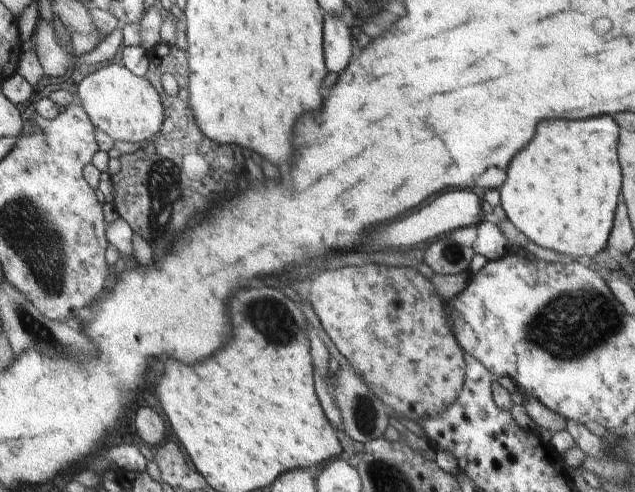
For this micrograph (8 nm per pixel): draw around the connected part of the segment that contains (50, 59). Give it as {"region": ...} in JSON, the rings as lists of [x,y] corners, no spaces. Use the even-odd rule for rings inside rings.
{"region":[[[42,19],[36,21],[36,27],[34,27],[30,39],[26,43],[22,43],[22,49],[24,51],[32,49],[34,55],[38,57],[38,63],[40,63],[44,75],[58,77],[60,81],[62,81],[64,73],[68,71],[68,67],[74,63],[70,45],[66,45],[66,47],[60,45],[56,41],[52,23],[42,21]]]}

